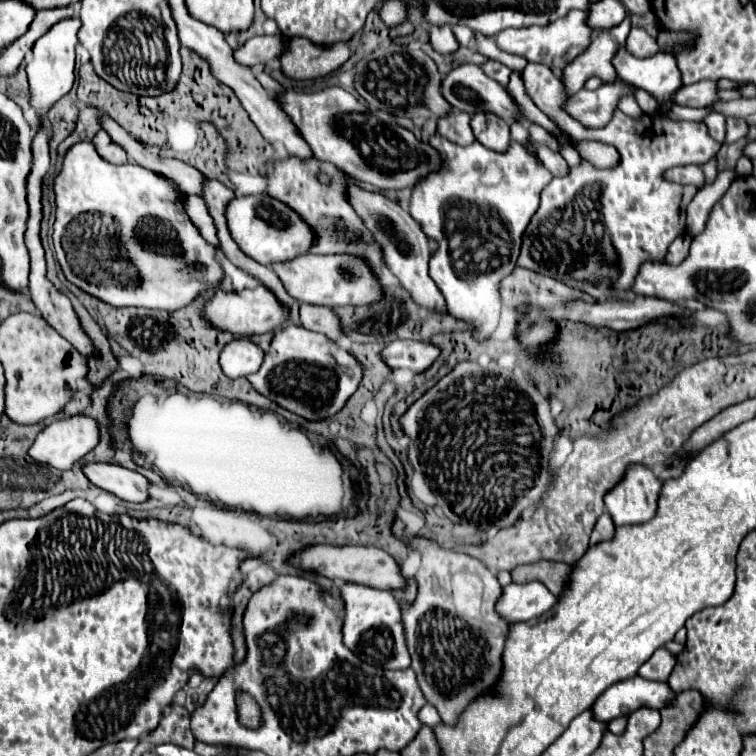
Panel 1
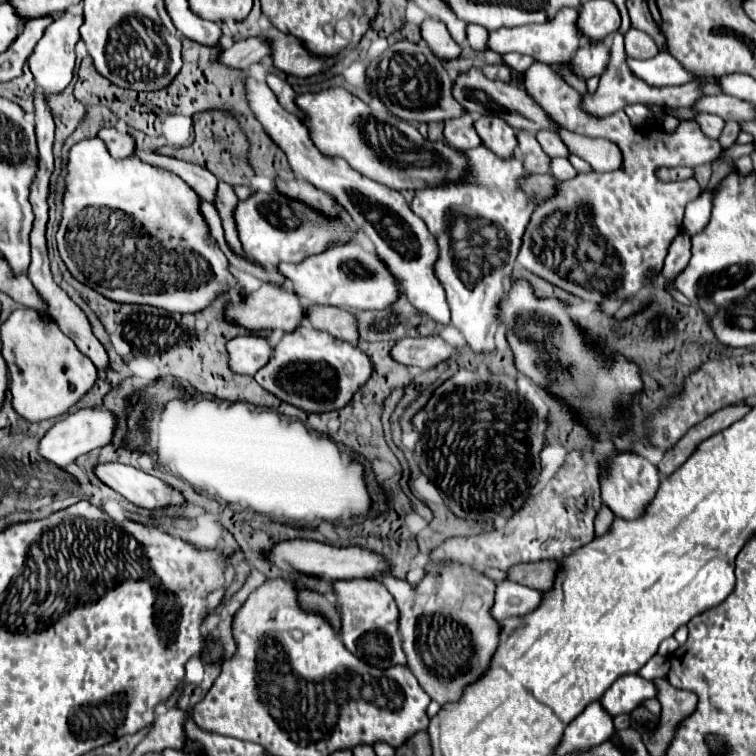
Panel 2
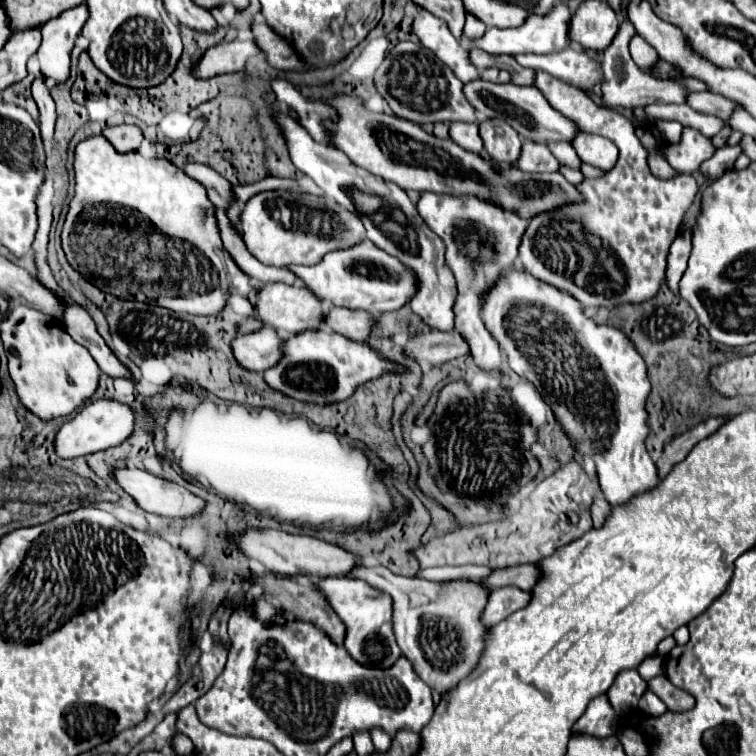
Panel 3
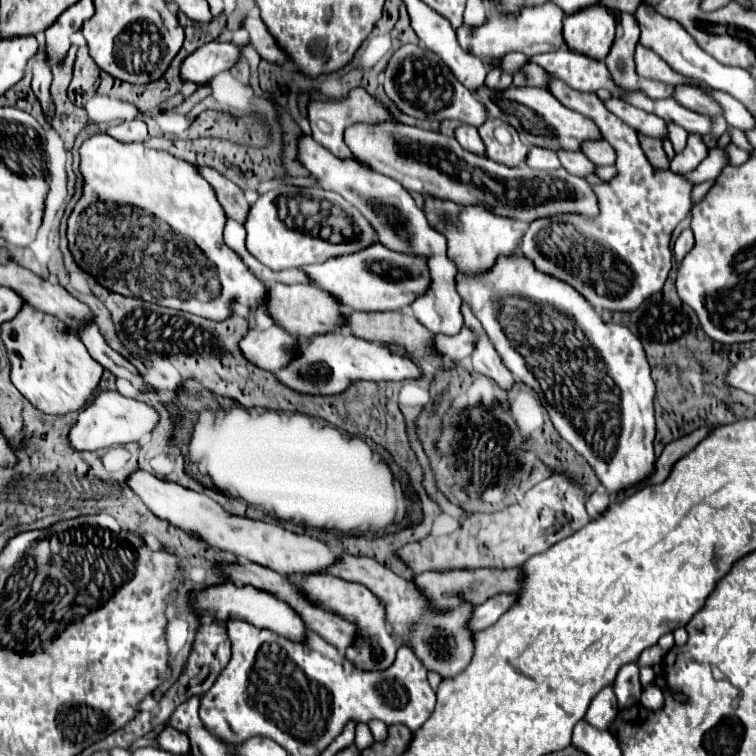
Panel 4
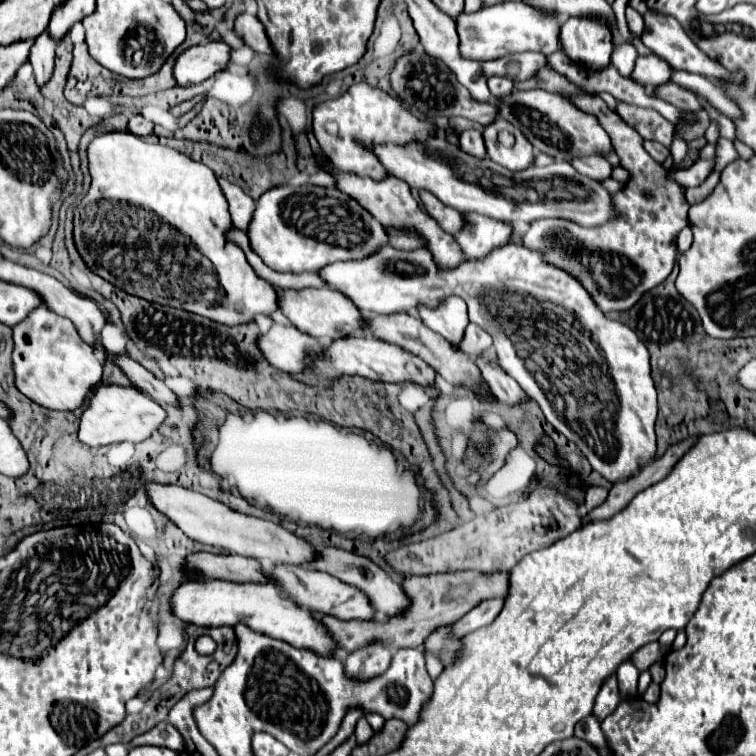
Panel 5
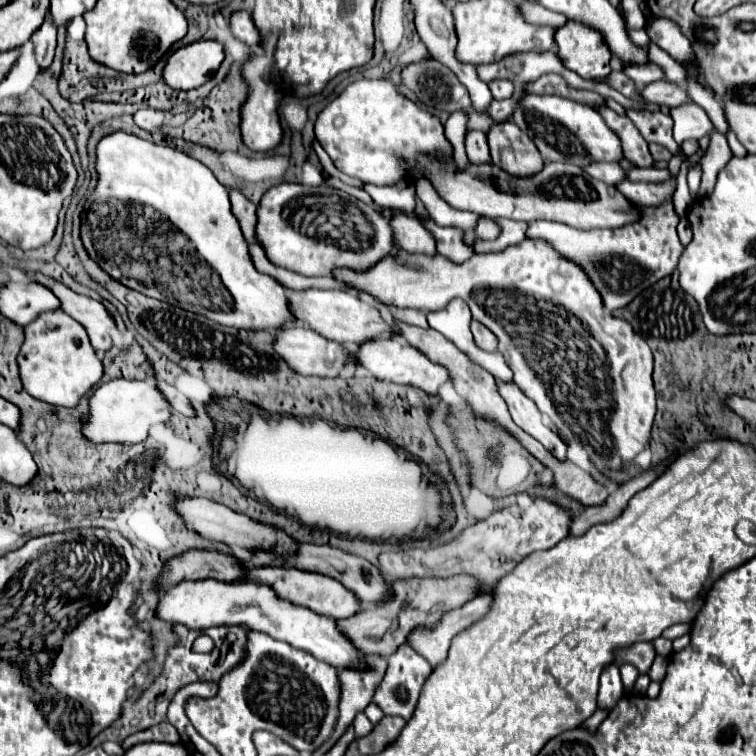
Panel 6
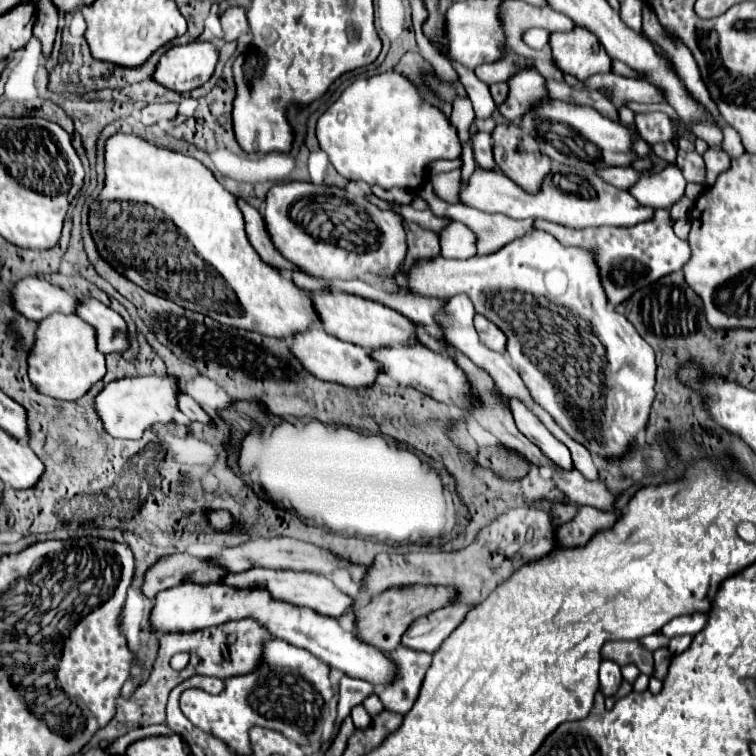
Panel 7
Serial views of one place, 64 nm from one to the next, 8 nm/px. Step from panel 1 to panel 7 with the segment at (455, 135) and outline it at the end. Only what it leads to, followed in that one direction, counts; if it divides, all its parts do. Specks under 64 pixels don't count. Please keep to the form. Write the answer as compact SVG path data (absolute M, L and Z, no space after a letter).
M476 132L472 136L472 152L474 160L482 168L494 168L494 158L492 158L492 138L486 132Z

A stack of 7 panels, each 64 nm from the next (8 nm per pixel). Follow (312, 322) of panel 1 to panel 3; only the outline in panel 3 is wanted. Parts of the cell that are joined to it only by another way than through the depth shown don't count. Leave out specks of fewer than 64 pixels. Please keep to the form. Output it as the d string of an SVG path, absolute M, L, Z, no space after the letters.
M330 306L328 312L324 314L324 326L328 326L332 332L338 332L354 342L368 340L372 324L374 324L374 316L360 310Z

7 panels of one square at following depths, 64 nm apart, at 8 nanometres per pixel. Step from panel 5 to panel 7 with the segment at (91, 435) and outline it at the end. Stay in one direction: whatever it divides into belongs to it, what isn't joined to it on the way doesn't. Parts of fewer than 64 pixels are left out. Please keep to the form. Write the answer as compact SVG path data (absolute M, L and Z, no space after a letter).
M142 376L142 378L122 378L104 386L104 390L94 398L96 414L102 420L104 430L110 436L140 440L144 430L154 424L168 424L178 412L178 386L170 376Z

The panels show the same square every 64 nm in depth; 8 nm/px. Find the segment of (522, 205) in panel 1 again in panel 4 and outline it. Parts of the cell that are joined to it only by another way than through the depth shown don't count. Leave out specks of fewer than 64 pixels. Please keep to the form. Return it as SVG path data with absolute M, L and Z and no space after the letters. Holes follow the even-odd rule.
M426 196L424 214L432 228L448 240L448 258L456 264L458 272L468 276L480 276L488 272L500 256L514 256L520 244L522 232L514 228L512 218L496 216L484 206L460 206L450 200L438 200L434 196ZM462 302L462 318L464 318L464 326L470 328L476 336L476 346L474 346L474 352L472 352L472 358L470 358L474 370L488 376L488 378L492 378L498 386L508 390L514 384L514 378L508 372L508 368L502 364L500 354L492 346L492 342L486 336L486 332L482 328L482 324L478 322L478 318L472 314L472 308L470 308L468 302Z

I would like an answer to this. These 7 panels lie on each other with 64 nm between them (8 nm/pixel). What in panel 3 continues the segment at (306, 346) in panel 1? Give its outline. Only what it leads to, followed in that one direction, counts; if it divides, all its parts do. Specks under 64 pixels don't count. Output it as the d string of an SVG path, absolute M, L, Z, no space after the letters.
M330 328L304 330L282 344L282 358L276 366L262 372L264 382L288 398L308 404L334 404L348 400L354 390L390 370L400 370L390 360L382 358L364 342L352 342Z

